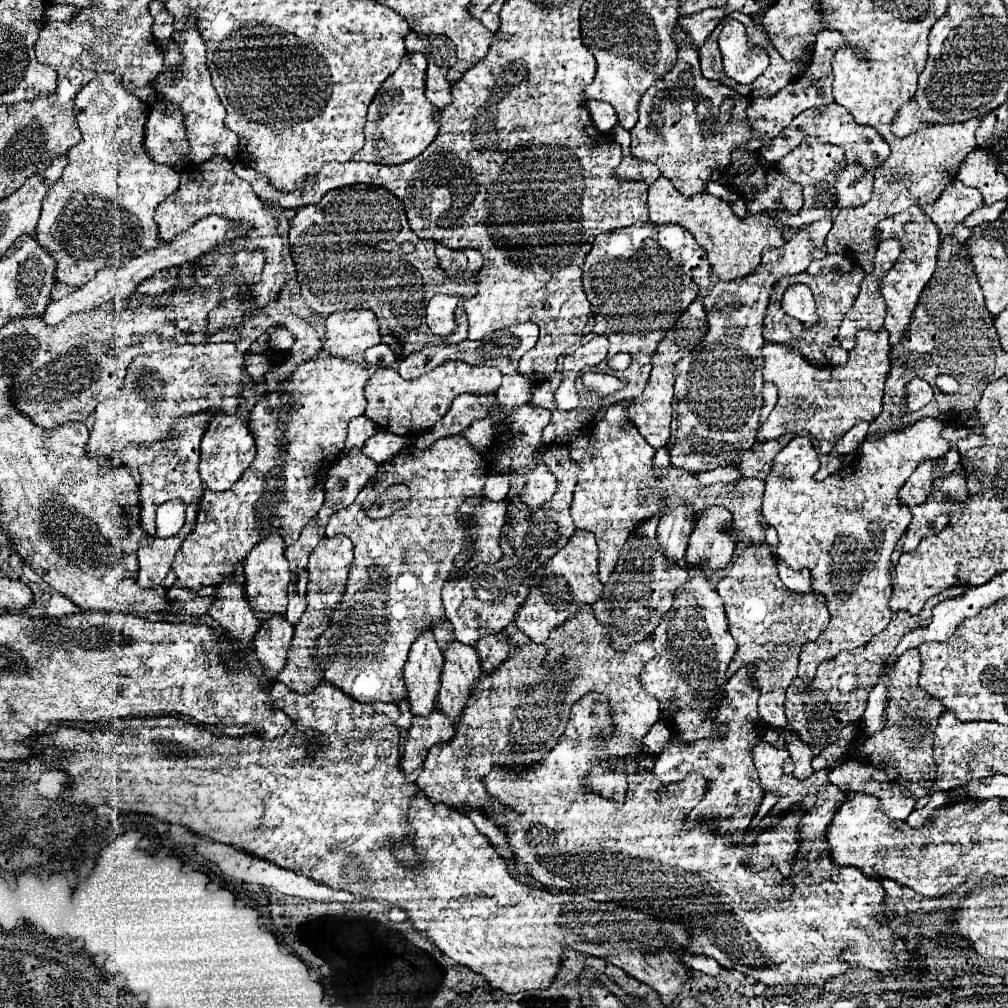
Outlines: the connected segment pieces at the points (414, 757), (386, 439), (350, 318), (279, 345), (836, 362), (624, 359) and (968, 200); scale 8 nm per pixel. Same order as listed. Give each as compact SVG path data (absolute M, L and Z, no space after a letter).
M434 710L428 718L414 716L404 744L404 754L400 758L400 770L404 774L414 772L422 766L428 750L436 744L448 744L454 736L454 726L448 716L440 716Z
M380 430L372 438L368 438L368 442L362 446L362 454L374 460L376 464L382 464L410 444L412 444L412 438L404 438L404 436L396 436L392 432Z
M342 310L342 312L330 314L326 320L326 334L328 334L328 340L324 342L324 348L318 356L328 354L328 356L348 358L348 356L354 356L358 352L364 352L370 346L380 344L378 318L372 310Z
M278 328L268 340L268 350L272 350L272 352L286 352L286 350L292 348L292 344L294 344L294 336L290 334L290 330Z
M836 346L836 348L832 348L832 350L828 350L828 362L832 364L832 366L844 366L846 362L848 362L848 352L846 350L842 350L840 346Z
M616 354L608 358L608 368L610 370L626 370L630 366L630 356L628 354Z
M954 180L954 182L948 184L948 190L944 190L944 194L936 200L936 204L926 206L924 212L926 212L926 214L932 218L932 222L940 228L942 238L944 238L944 234L954 234L956 228L958 228L958 230L964 230L964 220L966 220L966 216L968 216L970 212L978 210L980 206L984 206L982 194L980 194L976 188L964 186L960 180Z

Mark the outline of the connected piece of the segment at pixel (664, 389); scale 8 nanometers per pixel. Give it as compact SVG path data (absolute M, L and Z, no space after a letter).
M692 302L686 312L676 320L674 328L666 332L664 340L658 344L654 356L652 356L652 372L650 380L644 388L644 392L638 398L628 400L628 420L636 426L636 430L642 434L642 438L654 448L662 448L668 444L670 438L670 422L672 422L672 386L674 386L674 364L688 356L704 338L706 334L706 310L702 308L702 302Z

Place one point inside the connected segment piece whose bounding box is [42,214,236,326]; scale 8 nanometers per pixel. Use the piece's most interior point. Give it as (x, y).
(118, 282)

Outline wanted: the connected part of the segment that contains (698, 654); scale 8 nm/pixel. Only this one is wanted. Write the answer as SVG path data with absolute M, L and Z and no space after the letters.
M688 570L688 590L676 594L676 606L664 616L652 636L656 656L642 670L644 688L660 702L666 722L672 720L680 742L694 744L702 738L722 738L724 732L712 716L728 684L728 664L736 652L736 640L728 630L722 598L708 586L704 570Z

